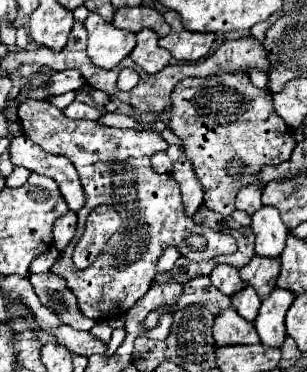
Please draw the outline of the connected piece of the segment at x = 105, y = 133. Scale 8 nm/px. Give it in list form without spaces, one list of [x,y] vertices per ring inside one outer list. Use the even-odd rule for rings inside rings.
[[[26,100],[26,102],[22,102],[18,106],[18,118],[22,122],[24,136],[28,136],[32,142],[36,142],[46,152],[66,156],[74,164],[74,168],[78,170],[80,182],[84,186],[86,204],[78,212],[76,236],[64,248],[62,258],[56,260],[56,264],[52,266],[52,272],[56,272],[62,278],[66,278],[68,288],[76,294],[78,308],[82,310],[84,316],[94,318],[94,320],[108,320],[108,318],[124,316],[134,306],[134,302],[148,292],[150,282],[152,282],[152,278],[156,274],[156,260],[158,260],[158,256],[162,254],[162,250],[166,246],[176,246],[180,250],[180,254],[190,258],[190,260],[204,260],[204,258],[212,258],[212,256],[220,256],[220,254],[228,254],[228,252],[236,250],[236,240],[230,234],[218,234],[218,232],[208,232],[208,240],[206,240],[206,248],[204,250],[192,250],[184,242],[186,234],[188,232],[198,232],[198,228],[192,222],[192,218],[188,218],[184,214],[184,206],[182,206],[182,198],[180,198],[180,188],[178,188],[176,180],[172,178],[172,174],[158,174],[158,172],[152,170],[150,156],[154,152],[158,152],[158,150],[166,150],[168,148],[168,144],[162,140],[160,134],[146,132],[146,130],[108,128],[108,126],[102,126],[102,124],[98,124],[94,120],[68,120],[48,100]],[[100,204],[110,204],[110,206],[114,206],[120,212],[120,216],[124,218],[122,230],[128,228],[128,234],[116,234],[114,236],[114,262],[110,266],[104,266],[104,268],[102,266],[90,266],[86,270],[78,270],[72,264],[72,252],[76,248],[76,242],[84,234],[88,212],[92,212],[94,206],[100,206]]]

